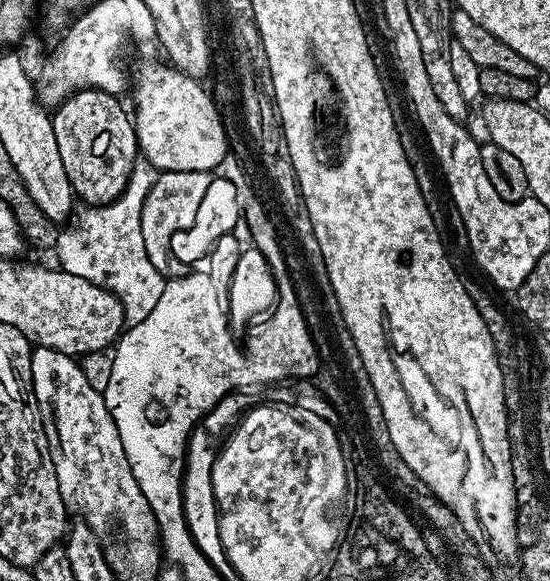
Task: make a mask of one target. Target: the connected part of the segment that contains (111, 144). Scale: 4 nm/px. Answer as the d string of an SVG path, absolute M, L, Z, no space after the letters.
M78 90L50 115L58 151L74 197L89 206L104 206L123 195L131 169L137 161L135 123L132 115L123 111L120 99L104 90Z

